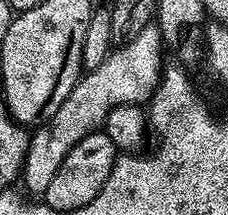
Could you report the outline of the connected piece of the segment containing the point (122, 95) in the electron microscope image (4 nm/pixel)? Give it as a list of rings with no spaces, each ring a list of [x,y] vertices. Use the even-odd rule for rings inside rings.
[[[147,25],[130,43],[122,43],[99,65],[99,69],[85,71],[81,78],[67,93],[63,105],[55,109],[48,123],[40,124],[29,136],[29,148],[25,154],[25,166],[21,169],[20,178],[25,179],[25,187],[37,197],[44,196],[55,169],[63,165],[63,157],[83,141],[92,131],[100,131],[105,126],[107,113],[115,105],[148,104],[152,99],[158,83],[161,82],[161,51],[163,40],[161,31],[156,25]]]

